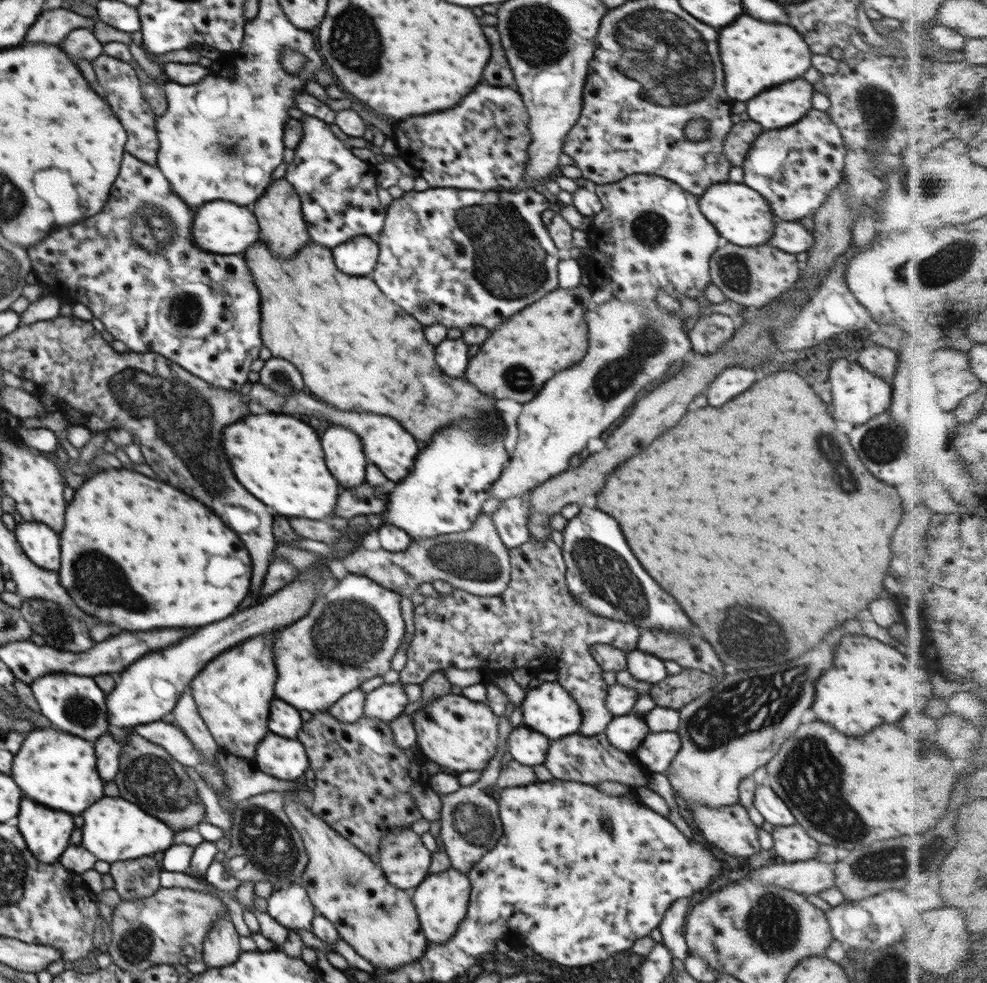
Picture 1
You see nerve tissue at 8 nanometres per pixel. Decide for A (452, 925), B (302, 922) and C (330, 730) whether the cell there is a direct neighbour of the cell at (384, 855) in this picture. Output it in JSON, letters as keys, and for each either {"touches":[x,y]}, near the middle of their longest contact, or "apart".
{"A":{"touches":[420,882]},"B":"apart","C":{"touches":[387,833]}}

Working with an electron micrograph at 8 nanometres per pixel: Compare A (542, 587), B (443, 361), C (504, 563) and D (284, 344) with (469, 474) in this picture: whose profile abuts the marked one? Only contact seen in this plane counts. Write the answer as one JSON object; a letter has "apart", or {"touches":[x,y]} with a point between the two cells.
{"A":"apart","B":"apart","C":{"touches":[450,532]},"D":{"touches":[458,424]}}

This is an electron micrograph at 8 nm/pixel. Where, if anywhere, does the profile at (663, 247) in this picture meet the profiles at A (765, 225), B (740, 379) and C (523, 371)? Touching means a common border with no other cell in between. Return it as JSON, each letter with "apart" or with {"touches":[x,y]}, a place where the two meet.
{"A":{"touches":[707,218]},"B":"apart","C":{"touches":[592,295]}}

